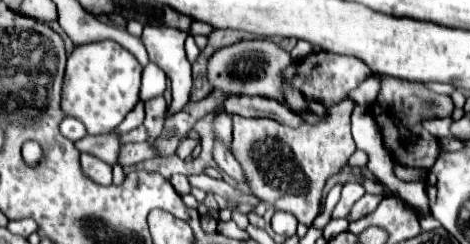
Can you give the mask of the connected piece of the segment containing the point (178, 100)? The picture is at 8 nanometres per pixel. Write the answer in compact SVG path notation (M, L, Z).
M147 25L141 35L141 41L149 53L149 61L165 71L173 87L173 103L167 109L167 115L175 115L183 109L183 105L189 101L189 91L193 85L191 63L187 61L183 47L185 39L185 31L163 25Z

